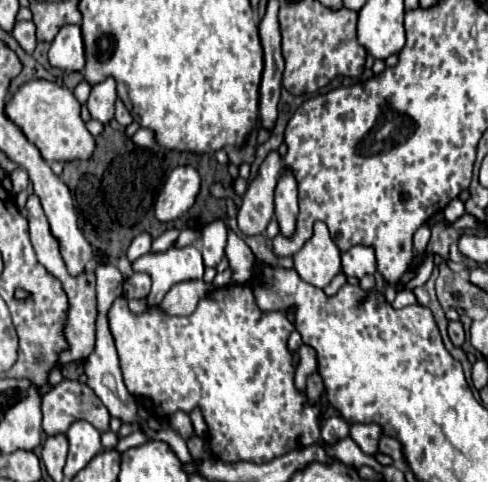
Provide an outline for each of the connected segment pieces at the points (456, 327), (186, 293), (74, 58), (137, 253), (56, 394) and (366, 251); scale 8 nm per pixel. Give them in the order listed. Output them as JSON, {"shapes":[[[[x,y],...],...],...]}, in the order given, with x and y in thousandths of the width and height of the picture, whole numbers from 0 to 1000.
{"shapes":[[[[918,668],[918,697],[926,705],[930,718],[947,718],[951,714],[951,680],[943,668]]],[[[389,581],[389,585],[369,585],[361,593],[352,593],[336,622],[324,631],[324,639],[332,647],[340,647],[344,656],[389,656],[389,647],[398,647],[406,622],[414,622],[414,614],[422,614],[422,606],[430,606],[430,589],[422,589],[418,581]]],[[[156,50],[127,54],[119,75],[107,87],[98,108],[98,124],[107,137],[123,145],[168,145],[176,133],[168,62]]],[[[287,485],[287,490],[279,490],[275,498],[270,498],[270,506],[266,506],[266,515],[262,515],[262,523],[258,523],[258,531],[262,531],[262,539],[266,544],[275,544],[279,535],[287,535],[291,527],[303,527],[303,519],[307,519],[307,506],[311,506],[311,494],[307,494],[307,485]]],[[[131,788],[86,826],[86,888],[98,905],[102,900],[131,900],[143,888],[143,880],[156,871],[180,871],[205,896],[221,896],[225,867],[230,863],[225,863],[221,846],[209,838],[209,830],[201,830],[193,809],[180,797],[168,797],[160,788]]],[[[725,510],[701,527],[701,560],[709,573],[742,577],[750,568],[770,564],[766,519],[754,510]]]]}

